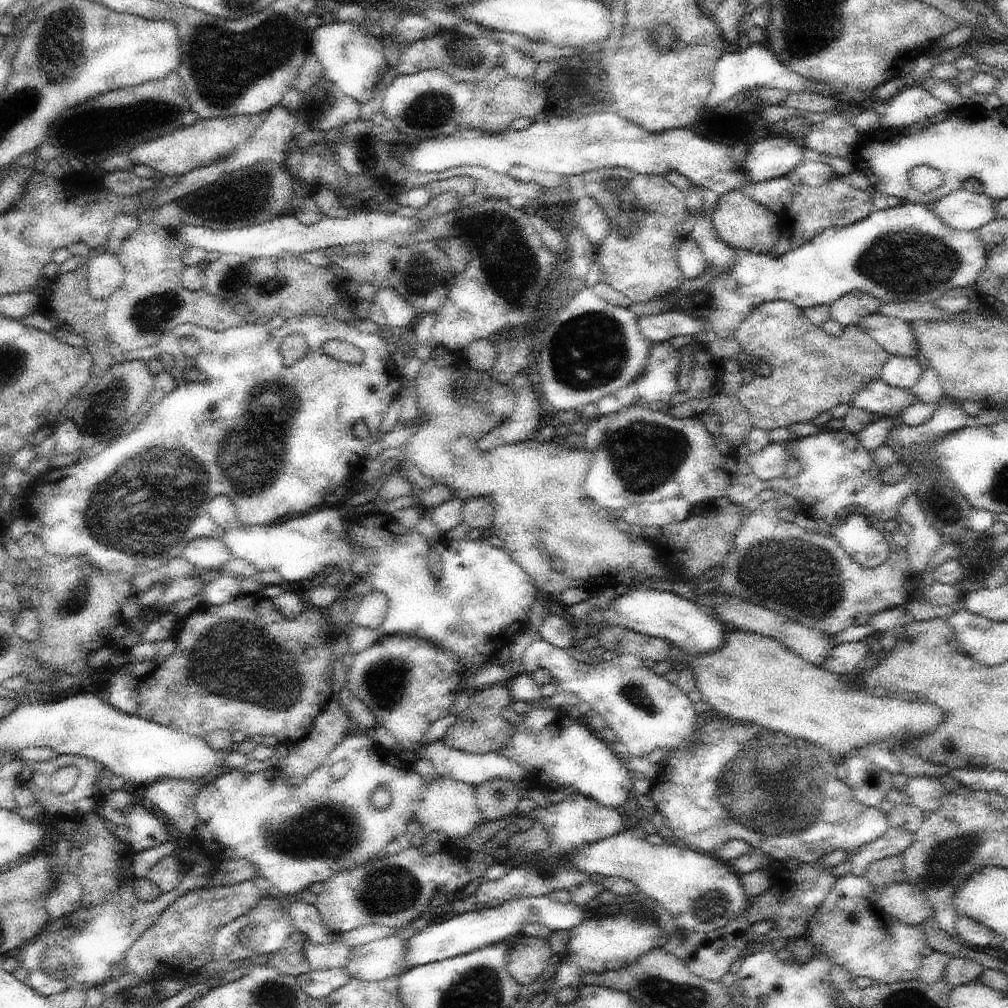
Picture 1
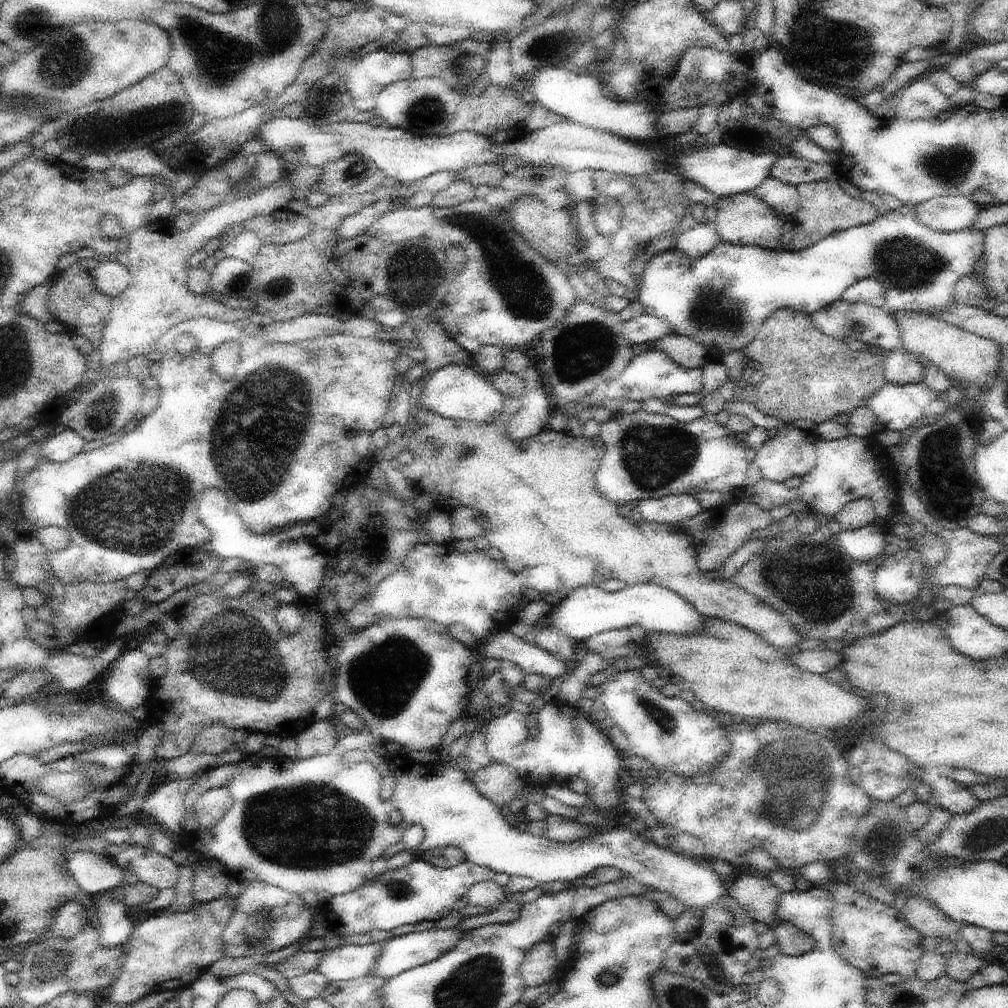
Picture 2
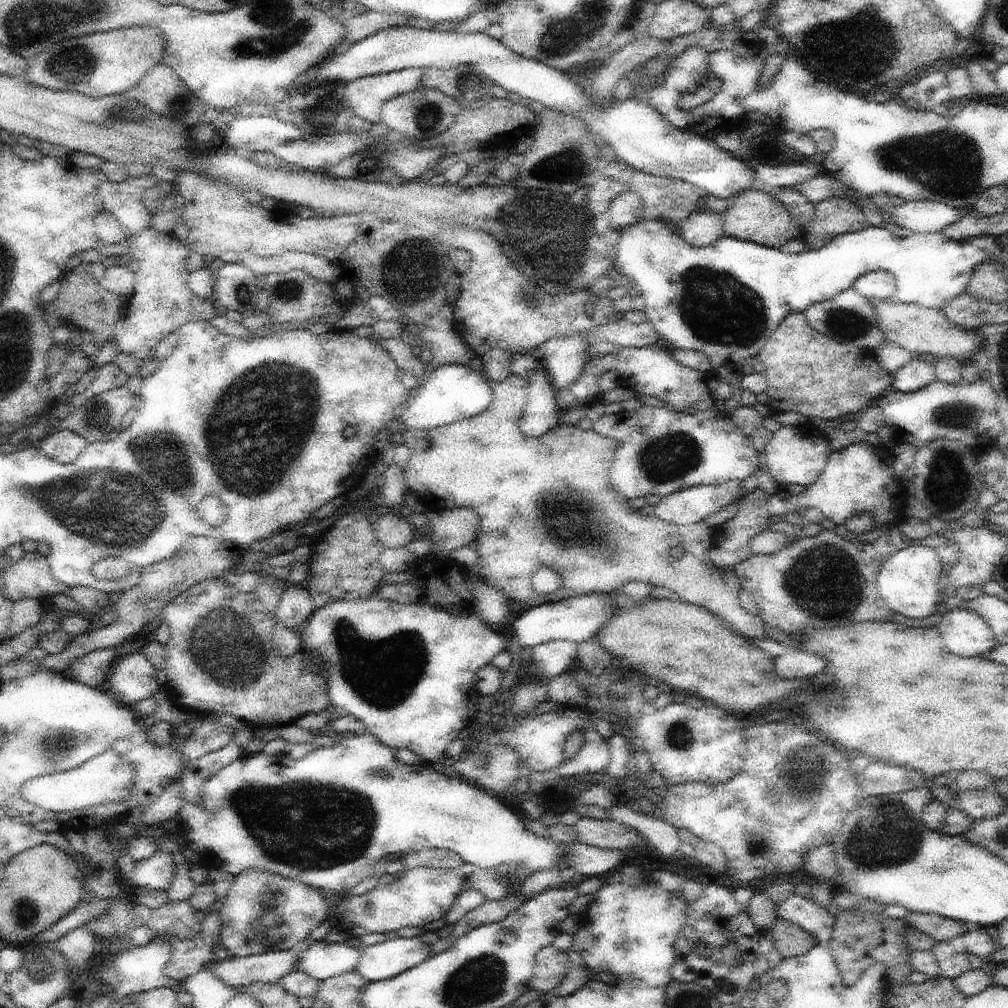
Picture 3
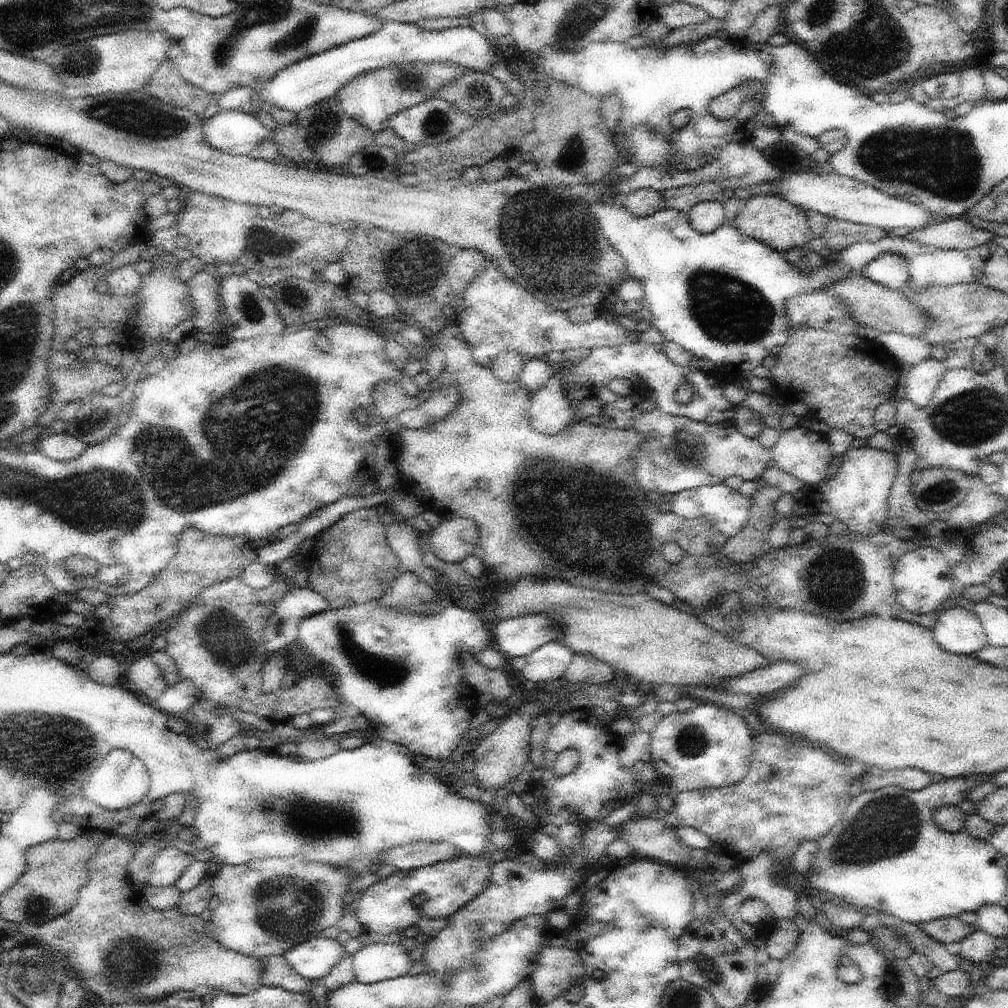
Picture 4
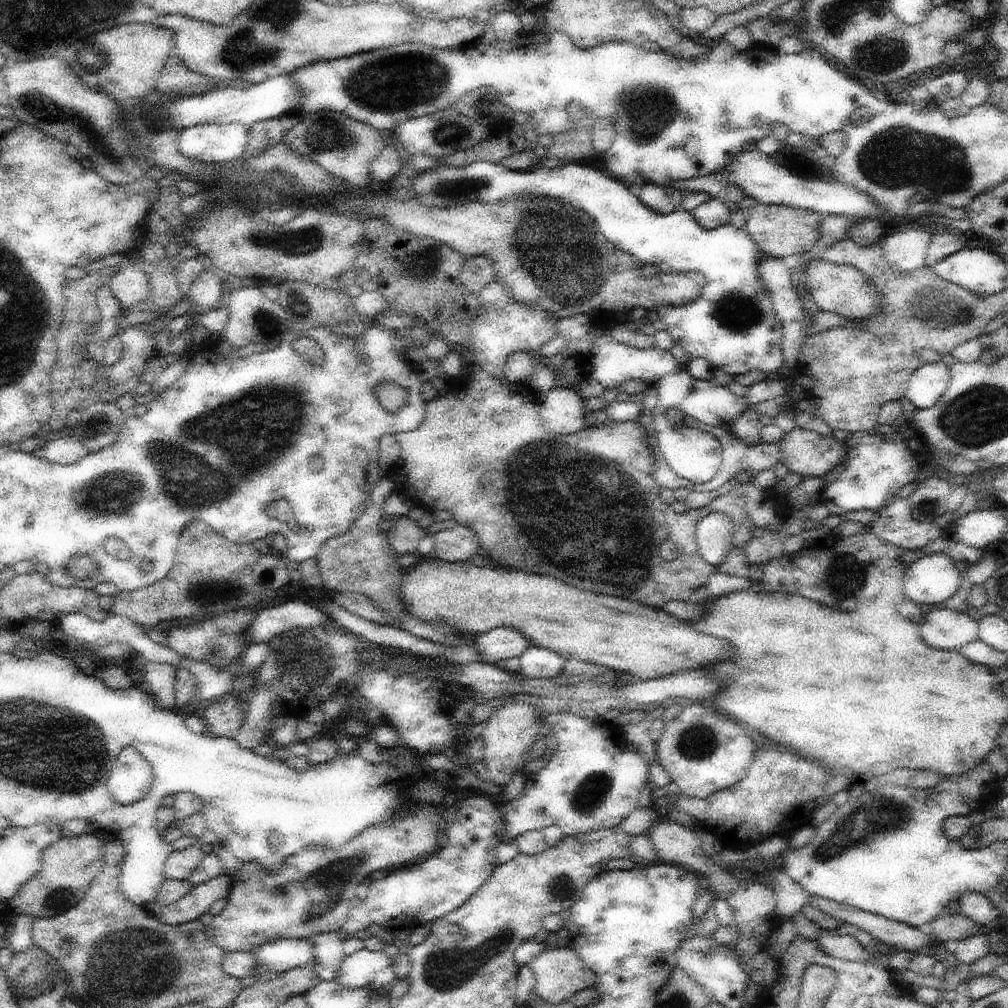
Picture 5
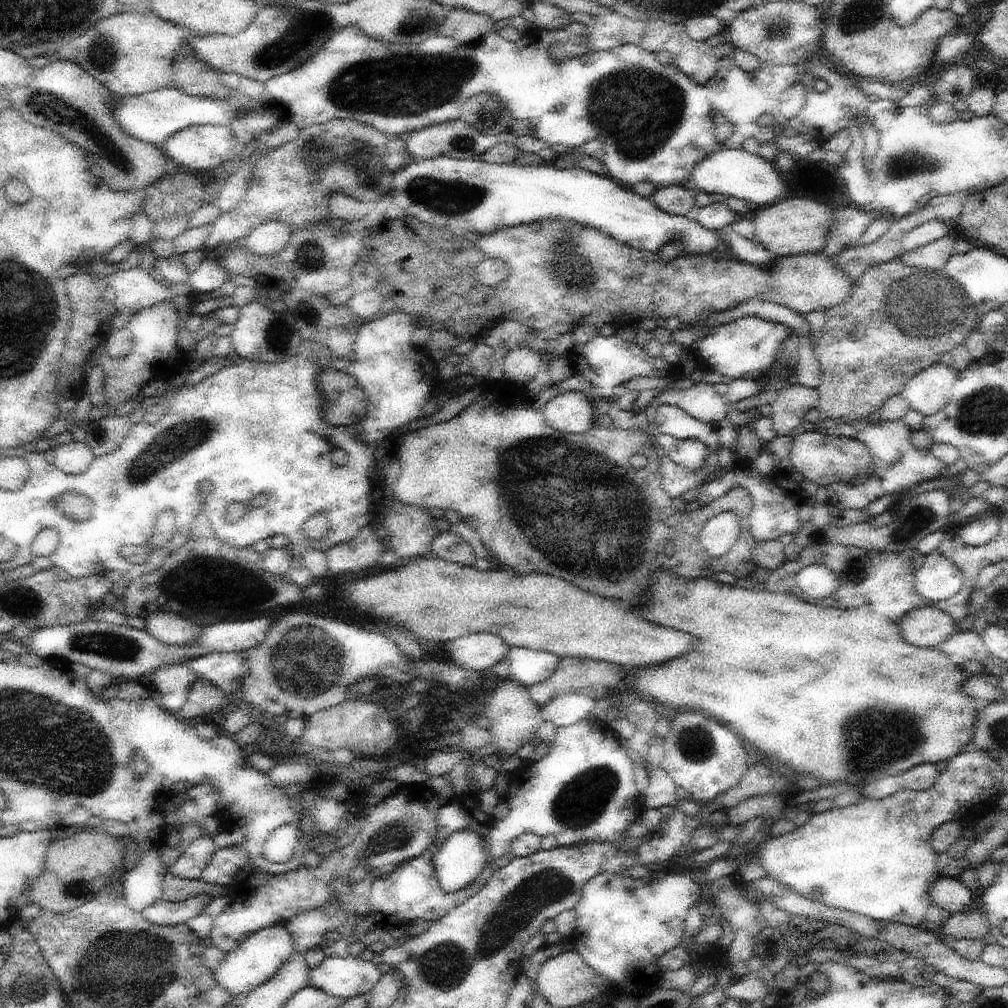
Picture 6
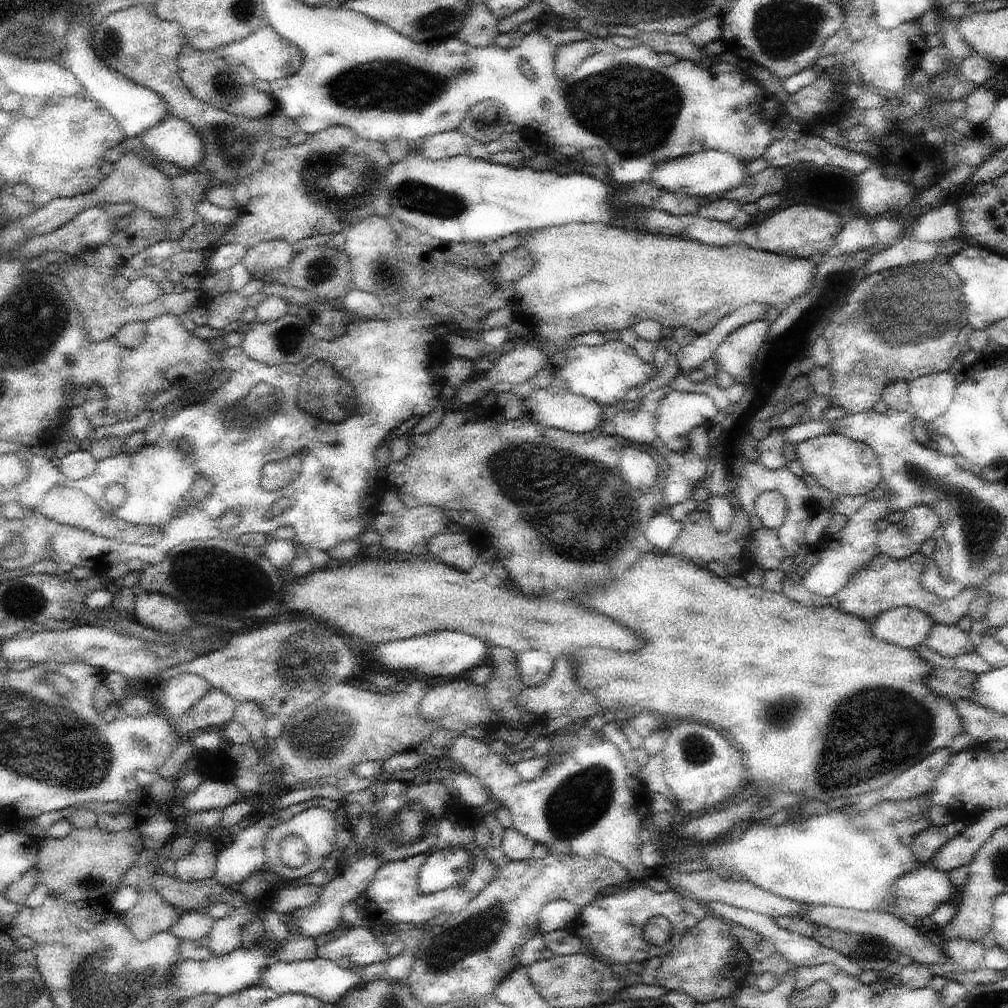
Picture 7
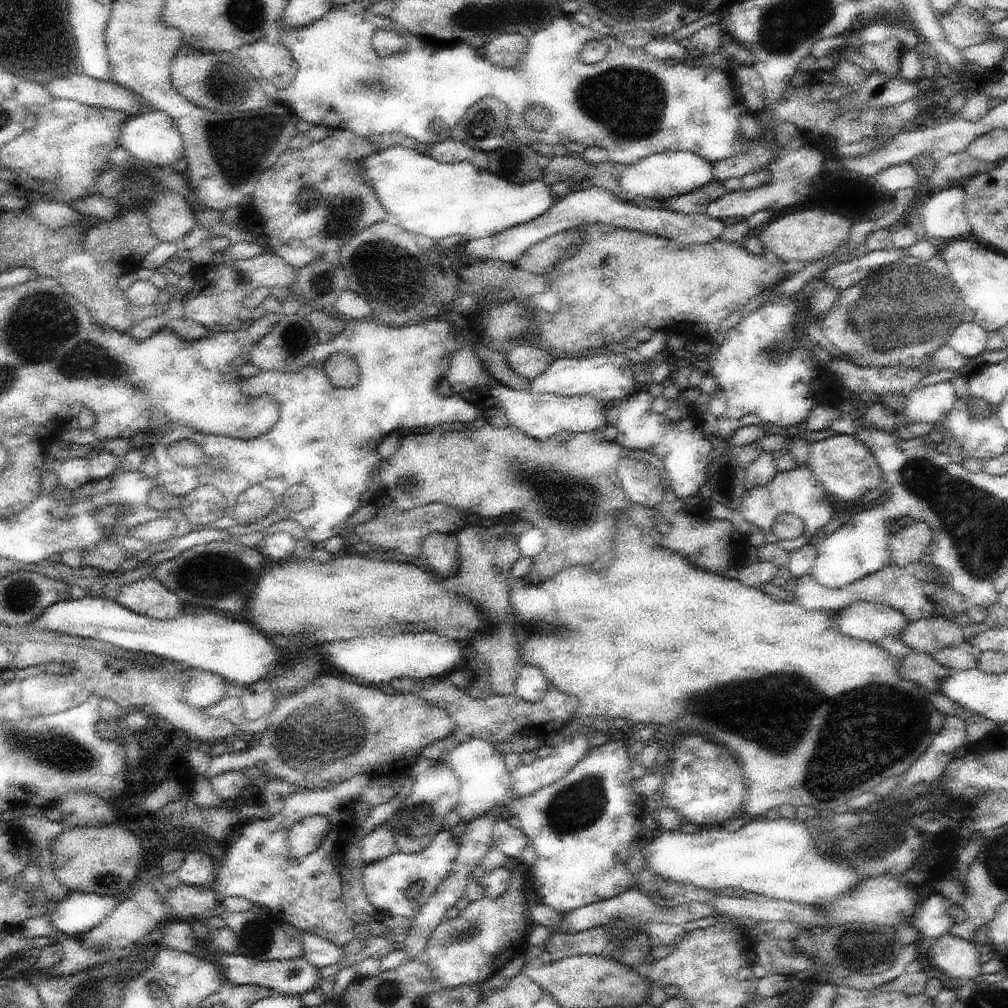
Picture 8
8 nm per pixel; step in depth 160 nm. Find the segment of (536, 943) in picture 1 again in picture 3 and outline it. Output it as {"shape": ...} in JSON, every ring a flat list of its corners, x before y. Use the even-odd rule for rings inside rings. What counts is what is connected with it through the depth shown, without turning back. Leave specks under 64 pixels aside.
{"shape":[[549,945,542,948,536,954,536,965,534,978,530,982,531,989,551,994,562,984,566,974,570,972,572,965,567,952,558,950,556,946]]}

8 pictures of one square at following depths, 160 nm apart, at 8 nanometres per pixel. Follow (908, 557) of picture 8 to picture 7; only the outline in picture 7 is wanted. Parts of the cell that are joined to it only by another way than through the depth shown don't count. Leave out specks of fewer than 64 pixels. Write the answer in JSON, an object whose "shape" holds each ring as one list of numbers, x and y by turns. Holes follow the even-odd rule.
{"shape":[[915,506,907,510,899,522,882,528,878,543,880,552,896,560,908,558,921,552,922,545,940,526,940,519,931,506]]}

